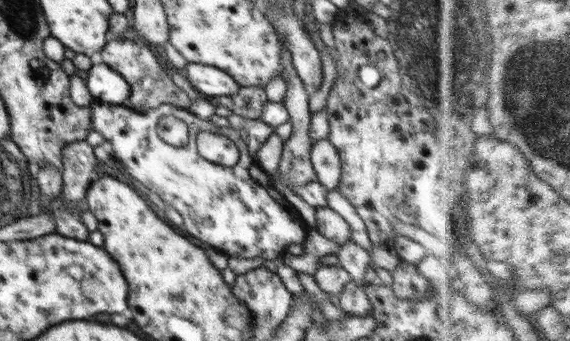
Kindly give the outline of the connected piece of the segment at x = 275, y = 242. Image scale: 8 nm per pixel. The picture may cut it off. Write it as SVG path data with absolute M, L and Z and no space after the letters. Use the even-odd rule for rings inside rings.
M96 101L90 111L91 126L109 141L113 149L112 158L122 161L125 171L180 213L188 235L227 256L254 261L275 260L290 245L301 245L305 249L308 241L306 224L294 206L273 187L272 177L256 159L251 158L240 131L230 125L217 126L210 119L201 119L170 104L141 114L129 108L128 104L116 106ZM169 115L181 119L188 126L189 142L184 147L174 147L157 139L156 124L160 118ZM199 131L211 131L231 139L239 149L238 163L226 167L206 161L197 150Z

